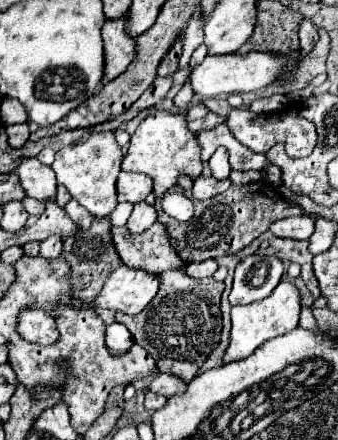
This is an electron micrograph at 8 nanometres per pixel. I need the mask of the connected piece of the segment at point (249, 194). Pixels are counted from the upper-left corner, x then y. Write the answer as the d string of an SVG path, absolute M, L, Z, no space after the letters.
M266 181L258 183L248 183L248 185L230 185L228 191L208 199L208 201L196 201L194 203L194 217L186 223L178 223L176 219L168 217L162 207L160 199L156 199L156 211L158 211L158 221L168 225L168 233L172 237L172 245L176 253L184 261L204 261L204 259L216 259L222 255L232 255L250 245L256 237L260 237L268 227L284 217L290 215L306 215L306 211L296 205L288 203L278 195L274 187L270 187Z

